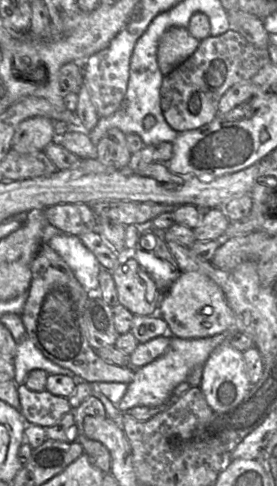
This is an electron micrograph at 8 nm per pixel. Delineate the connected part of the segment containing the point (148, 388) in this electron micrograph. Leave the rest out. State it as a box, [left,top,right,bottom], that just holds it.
[117,331,232,412]

